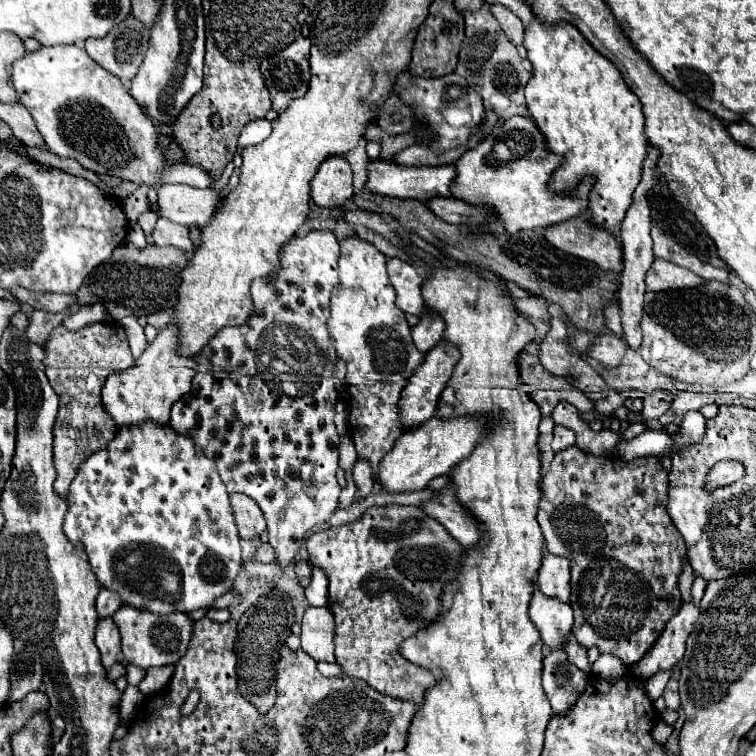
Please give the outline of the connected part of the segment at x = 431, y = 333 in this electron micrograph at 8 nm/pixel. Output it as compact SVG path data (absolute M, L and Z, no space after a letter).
M430 310L424 312L420 316L420 324L412 328L412 338L420 352L430 350L430 346L434 342L438 342L442 338L442 334L444 334L444 320Z

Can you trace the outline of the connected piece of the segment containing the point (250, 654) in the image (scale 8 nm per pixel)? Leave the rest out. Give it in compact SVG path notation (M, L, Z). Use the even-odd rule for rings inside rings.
M272 590L266 596L260 596L254 606L250 606L242 618L238 620L238 640L234 644L234 652L238 658L236 672L238 672L238 688L244 694L244 698L250 698L250 702L260 710L268 712L274 702L276 702L276 662L278 662L278 652L282 646L286 646L286 638L292 634L290 628L294 624L294 610L292 610L292 598L280 590Z

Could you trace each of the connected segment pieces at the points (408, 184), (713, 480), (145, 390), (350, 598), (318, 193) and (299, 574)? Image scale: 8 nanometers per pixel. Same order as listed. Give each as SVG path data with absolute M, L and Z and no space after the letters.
M382 160L368 162L368 174L364 188L390 196L390 198L416 198L420 202L426 202L428 198L436 196L450 196L450 182L454 180L454 166L400 166L400 164L388 164Z
M720 462L708 474L708 490L736 482L742 476L742 472L744 470L742 470L742 464L740 462Z
M170 322L158 332L152 342L148 342L144 354L136 360L134 366L118 374L112 373L110 378L106 378L106 384L102 388L102 402L116 420L116 426L138 424L144 420L166 424L170 420L172 404L190 390L196 368L196 358L188 358L178 352L178 326Z
M384 506L384 508L370 508L364 512L364 516L356 522L356 524L344 524L344 526L332 526L332 528L326 528L322 532L316 532L312 534L308 540L306 540L306 548L308 548L308 554L310 554L310 560L322 568L330 580L328 584L328 608L332 610L334 614L334 620L336 620L336 636L334 636L334 646L336 646L336 664L340 664L342 672L346 676L352 676L352 678L360 678L364 680L366 684L370 684L372 688L376 688L378 692L386 694L386 696L392 696L392 698L400 698L400 700L410 700L414 704L422 704L424 700L424 694L436 686L438 678L434 678L434 674L426 668L420 668L416 664L412 664L410 660L406 660L402 654L400 654L400 646L404 640L408 640L410 636L418 634L420 630L424 630L426 626L430 626L430 622L436 622L438 620L438 614L442 614L442 592L444 592L444 586L454 582L458 578L458 570L462 568L462 556L466 554L464 548L448 534L448 530L434 518L430 518L428 514L424 514L424 510L416 508L416 506Z
M330 158L322 164L322 170L312 182L312 200L318 208L340 208L354 196L352 170L344 158Z
M298 560L294 570L296 570L296 578L298 578L300 586L308 586L308 582L310 582L310 564L306 560Z

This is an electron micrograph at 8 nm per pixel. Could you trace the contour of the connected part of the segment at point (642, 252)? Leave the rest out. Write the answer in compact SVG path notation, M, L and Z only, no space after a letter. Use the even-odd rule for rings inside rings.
M652 146L648 148L648 158L644 162L644 174L642 180L638 184L638 188L634 190L632 196L632 206L626 212L626 218L622 222L622 230L620 230L620 240L622 240L622 272L620 272L620 314L622 314L622 326L624 326L624 334L626 340L630 344L630 348L638 348L642 342L642 330L640 330L640 316L642 316L642 304L644 304L644 274L650 268L650 264L654 262L654 254L652 254L652 238L650 238L650 208L646 202L646 192L656 184L656 158L658 158L658 150L654 150Z

